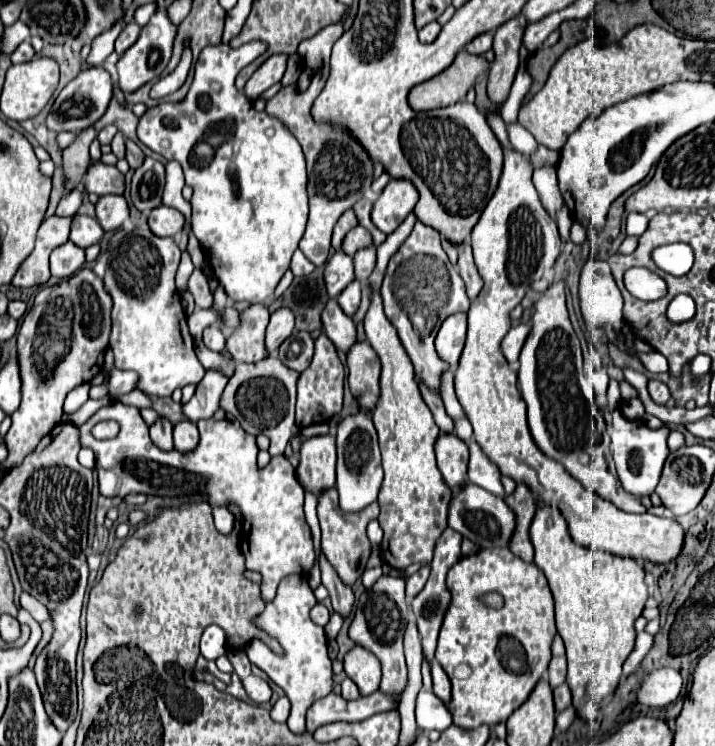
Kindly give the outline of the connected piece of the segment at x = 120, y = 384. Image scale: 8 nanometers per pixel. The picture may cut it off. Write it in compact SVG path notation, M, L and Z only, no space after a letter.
M111 370L111 380L109 380L109 394L111 396L121 396L137 388L137 374L131 370Z

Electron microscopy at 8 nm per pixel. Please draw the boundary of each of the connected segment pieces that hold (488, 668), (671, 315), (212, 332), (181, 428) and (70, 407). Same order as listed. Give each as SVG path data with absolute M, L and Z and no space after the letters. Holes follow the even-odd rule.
M485 548L453 564L447 586L453 600L443 618L435 652L451 680L451 700L445 706L453 716L453 724L463 730L507 722L529 698L551 660L551 642L557 628L547 580L535 564L523 562L511 550ZM493 590L505 598L499 610L479 602L479 596Z
M685 294L675 296L667 306L667 318L671 322L685 322L685 320L693 318L693 314L695 314L695 302L693 302L693 298L689 298Z
M209 326L203 332L203 344L213 352L223 352L225 350L225 336L217 326Z
M181 420L173 426L173 444L181 452L189 452L197 446L199 442L199 432L197 426L189 420Z
M89 384L77 386L75 390L71 390L71 392L67 394L67 400L65 400L65 406L63 406L65 414L71 414L71 412L79 410L87 400L89 400Z

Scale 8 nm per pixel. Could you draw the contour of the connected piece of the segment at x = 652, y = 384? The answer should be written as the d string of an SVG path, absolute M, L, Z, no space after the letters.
M657 379L649 380L649 394L653 396L653 402L657 402L657 404L665 404L671 398L668 386L664 383L659 383Z

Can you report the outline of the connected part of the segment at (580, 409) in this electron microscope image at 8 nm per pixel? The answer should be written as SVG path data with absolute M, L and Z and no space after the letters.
M553 282L533 304L531 332L519 356L519 386L527 404L527 422L535 444L565 466L565 470L579 480L587 490L613 502L619 510L643 514L645 506L629 492L621 490L617 474L609 466L609 436L605 434L605 420L597 404L587 400L581 392L581 344L571 326L563 282Z

